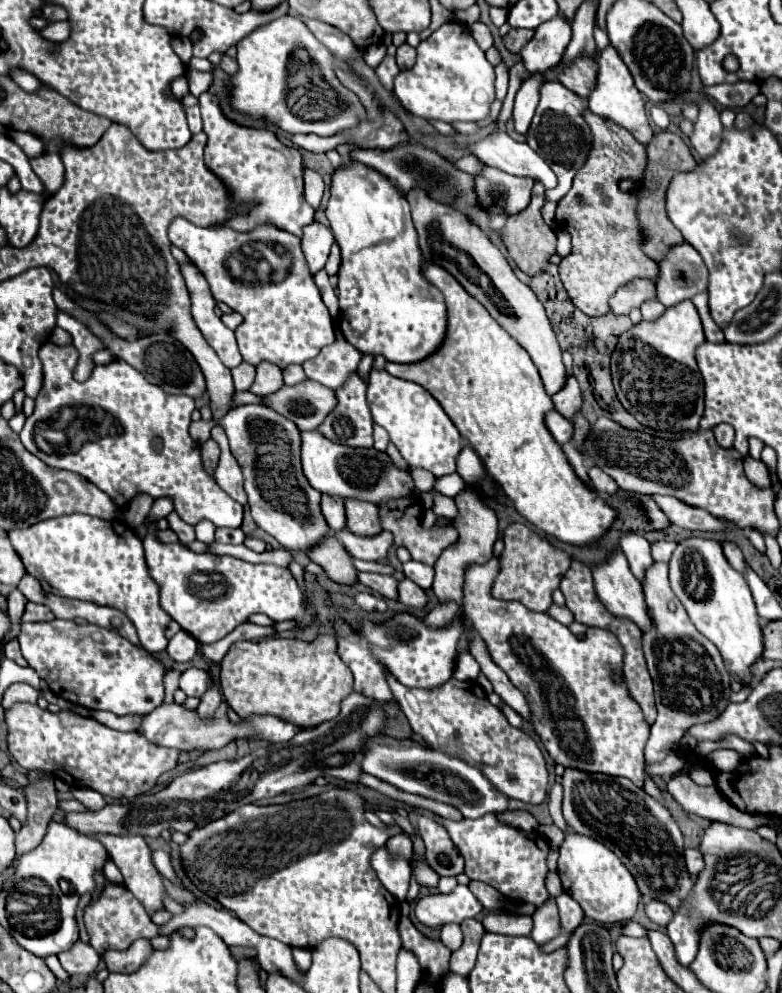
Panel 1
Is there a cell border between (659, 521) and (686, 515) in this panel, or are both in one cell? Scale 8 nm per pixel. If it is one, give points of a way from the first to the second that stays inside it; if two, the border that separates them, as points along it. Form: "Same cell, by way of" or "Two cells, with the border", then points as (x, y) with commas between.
Two cells, with the border (651, 497), (657, 503), (657, 506), (659, 506), (659, 508), (661, 508), (661, 510), (665, 513), (665, 516), (669, 518), (670, 523)

